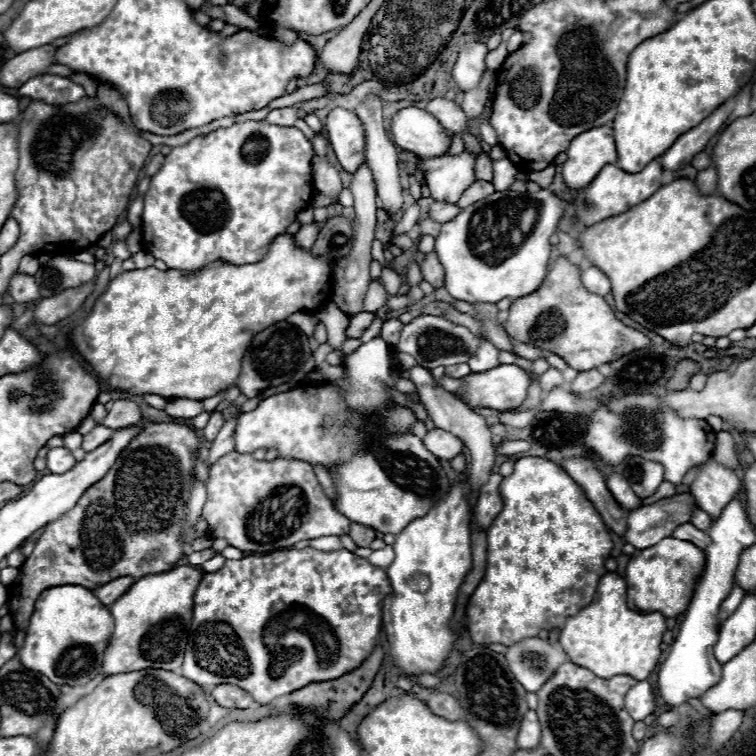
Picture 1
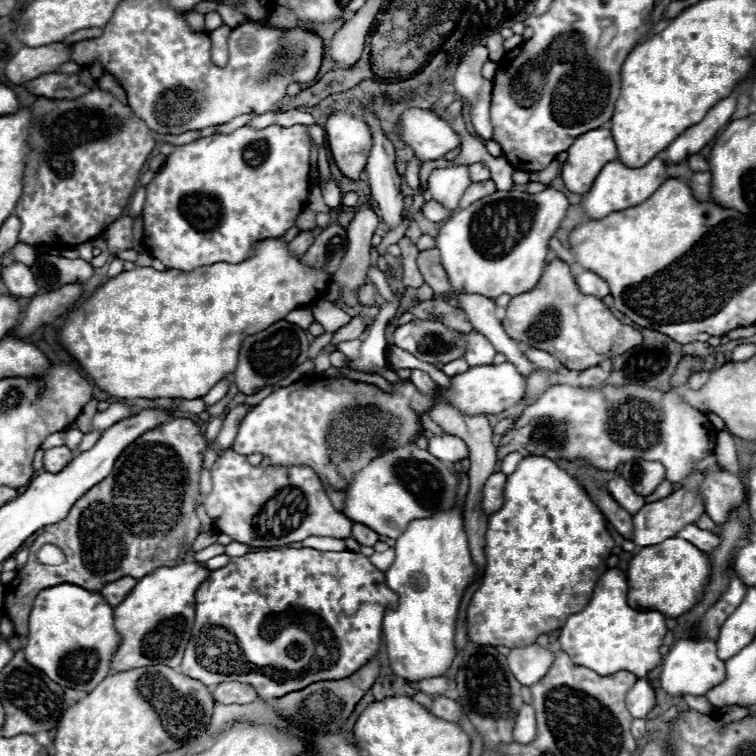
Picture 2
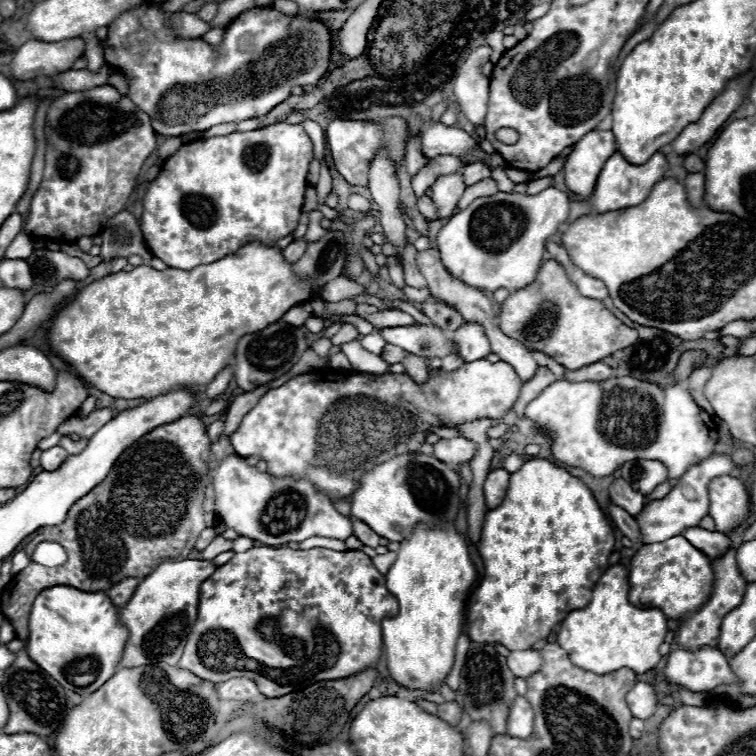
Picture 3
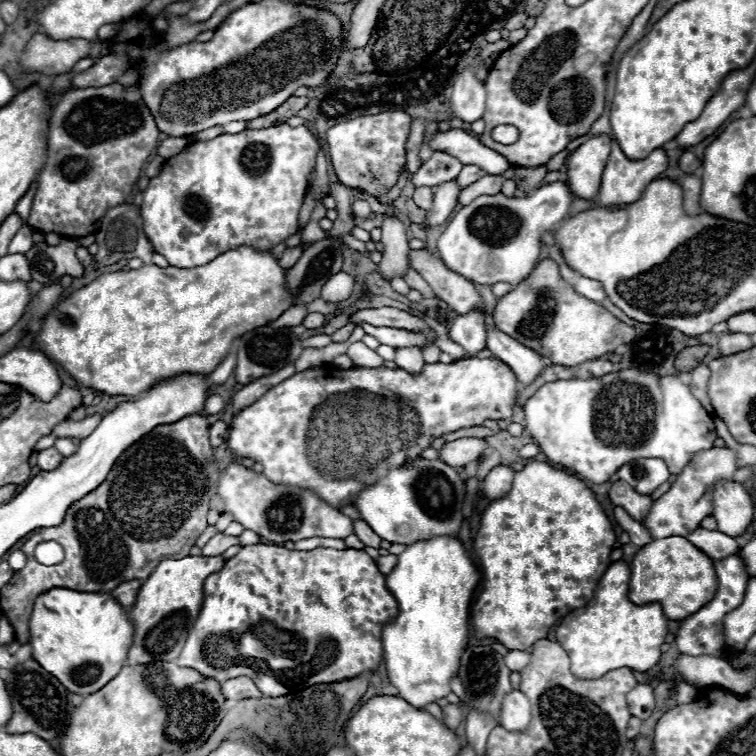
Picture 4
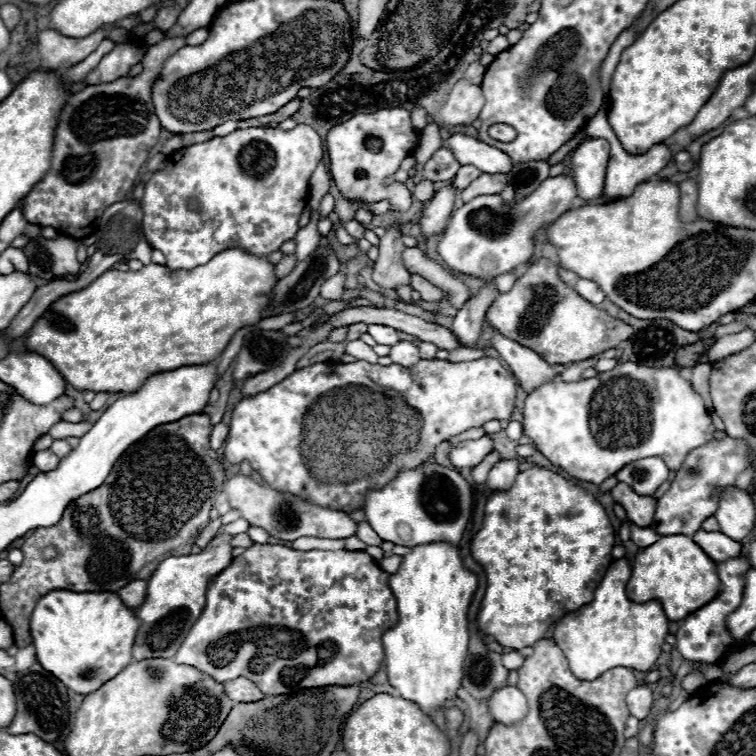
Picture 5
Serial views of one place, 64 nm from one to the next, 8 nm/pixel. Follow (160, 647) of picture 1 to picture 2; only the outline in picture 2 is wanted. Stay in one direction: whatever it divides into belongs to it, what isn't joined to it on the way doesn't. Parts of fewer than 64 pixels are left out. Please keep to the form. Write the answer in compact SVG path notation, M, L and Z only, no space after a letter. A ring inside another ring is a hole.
M182 562L172 568L158 568L140 578L130 594L114 606L114 626L120 634L120 644L110 660L110 670L126 672L156 664L178 668L194 624L194 594L208 574L210 570L202 564Z

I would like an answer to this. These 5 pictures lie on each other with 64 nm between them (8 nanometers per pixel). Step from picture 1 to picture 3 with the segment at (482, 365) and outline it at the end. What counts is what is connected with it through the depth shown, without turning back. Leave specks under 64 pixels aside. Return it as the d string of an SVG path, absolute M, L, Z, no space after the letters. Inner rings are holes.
M464 324L462 328L452 332L454 340L460 344L460 356L466 362L474 362L474 360L484 360L488 354L492 354L490 342L482 330L482 326L476 324Z

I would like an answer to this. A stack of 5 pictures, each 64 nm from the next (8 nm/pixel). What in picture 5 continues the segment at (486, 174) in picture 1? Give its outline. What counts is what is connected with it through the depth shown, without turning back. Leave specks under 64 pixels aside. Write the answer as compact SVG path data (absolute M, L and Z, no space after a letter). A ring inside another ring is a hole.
M462 166L462 168L458 170L458 174L454 176L452 184L454 184L458 190L464 190L464 186L468 186L468 184L470 184L472 180L476 180L480 174L482 174L482 172L480 172L478 168L474 168L474 166Z

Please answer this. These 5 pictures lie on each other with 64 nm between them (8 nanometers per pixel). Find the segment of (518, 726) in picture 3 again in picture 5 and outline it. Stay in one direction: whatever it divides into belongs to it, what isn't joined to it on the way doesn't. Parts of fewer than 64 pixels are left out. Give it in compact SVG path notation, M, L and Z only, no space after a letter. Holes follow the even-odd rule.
M514 686L496 690L496 694L490 698L488 706L490 706L488 710L490 710L492 718L496 718L496 722L506 724L506 726L524 720L528 714L526 696Z

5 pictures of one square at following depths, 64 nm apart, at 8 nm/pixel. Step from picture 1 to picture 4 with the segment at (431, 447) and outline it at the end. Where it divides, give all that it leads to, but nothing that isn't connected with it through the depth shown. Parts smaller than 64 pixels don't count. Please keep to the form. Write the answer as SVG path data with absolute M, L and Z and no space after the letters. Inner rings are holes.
M458 438L454 442L446 442L442 450L438 450L438 458L442 462L448 462L452 468L460 468L476 462L486 448L488 444L482 438Z

